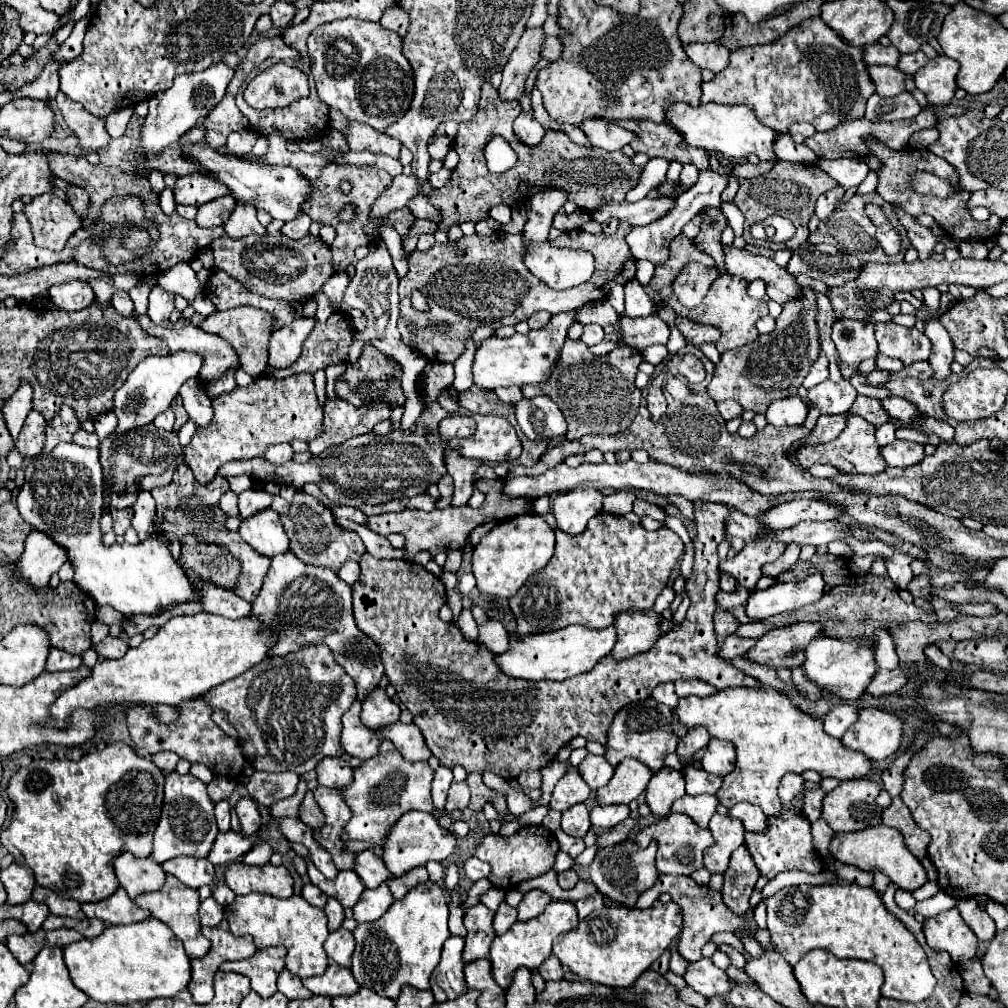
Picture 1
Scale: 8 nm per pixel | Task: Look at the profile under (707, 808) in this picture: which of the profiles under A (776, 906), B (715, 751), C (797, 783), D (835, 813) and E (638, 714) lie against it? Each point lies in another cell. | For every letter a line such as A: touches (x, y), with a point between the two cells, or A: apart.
A: apart
B: apart
C: apart
D: apart
E: apart

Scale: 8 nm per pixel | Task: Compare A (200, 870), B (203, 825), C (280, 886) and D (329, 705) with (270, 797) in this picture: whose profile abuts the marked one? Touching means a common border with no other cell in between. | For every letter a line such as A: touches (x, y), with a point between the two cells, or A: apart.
A: apart
B: apart
C: apart
D: touches (278, 771)

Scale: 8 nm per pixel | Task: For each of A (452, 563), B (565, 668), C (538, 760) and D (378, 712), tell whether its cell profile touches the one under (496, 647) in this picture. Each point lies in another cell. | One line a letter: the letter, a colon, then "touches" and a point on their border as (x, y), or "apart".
A: apart
B: touches (504, 651)
C: touches (485, 647)
D: apart

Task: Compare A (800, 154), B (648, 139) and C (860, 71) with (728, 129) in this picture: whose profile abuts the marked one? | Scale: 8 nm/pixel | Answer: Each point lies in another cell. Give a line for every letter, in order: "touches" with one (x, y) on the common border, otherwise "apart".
A: touches (774, 146)
B: touches (685, 140)
C: touches (745, 105)

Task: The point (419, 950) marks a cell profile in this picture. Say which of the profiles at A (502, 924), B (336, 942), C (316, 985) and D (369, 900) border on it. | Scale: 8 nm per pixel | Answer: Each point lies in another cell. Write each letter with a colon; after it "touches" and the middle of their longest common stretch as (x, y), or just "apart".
A: apart
B: touches (353, 950)
C: touches (354, 977)
D: touches (378, 917)

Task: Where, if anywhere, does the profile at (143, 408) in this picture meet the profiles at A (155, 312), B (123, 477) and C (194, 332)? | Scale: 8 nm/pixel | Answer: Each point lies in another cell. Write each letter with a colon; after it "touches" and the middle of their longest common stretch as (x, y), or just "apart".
A: apart
B: touches (132, 429)
C: touches (191, 352)

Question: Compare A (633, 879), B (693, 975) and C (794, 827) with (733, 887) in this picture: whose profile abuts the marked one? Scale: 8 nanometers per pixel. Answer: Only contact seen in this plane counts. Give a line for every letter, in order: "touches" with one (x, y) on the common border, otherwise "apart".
A: apart
B: apart
C: touches (752, 858)

